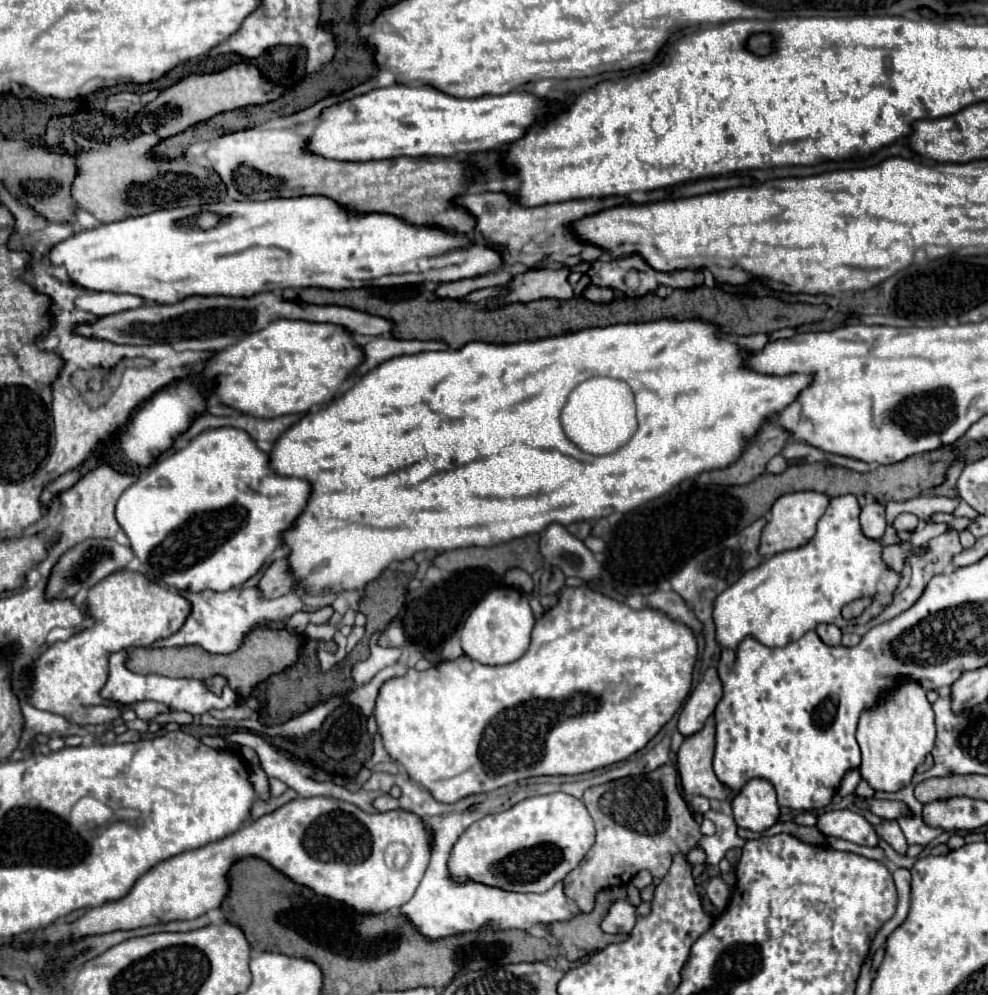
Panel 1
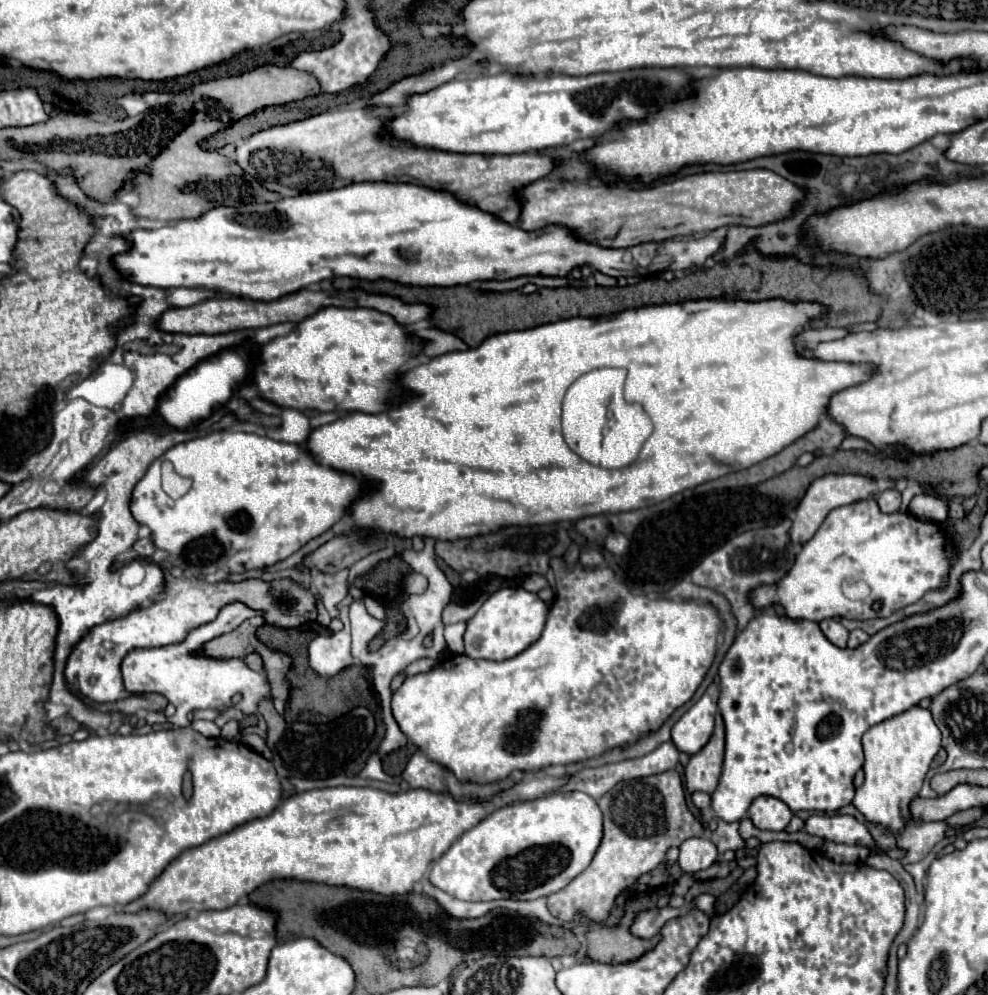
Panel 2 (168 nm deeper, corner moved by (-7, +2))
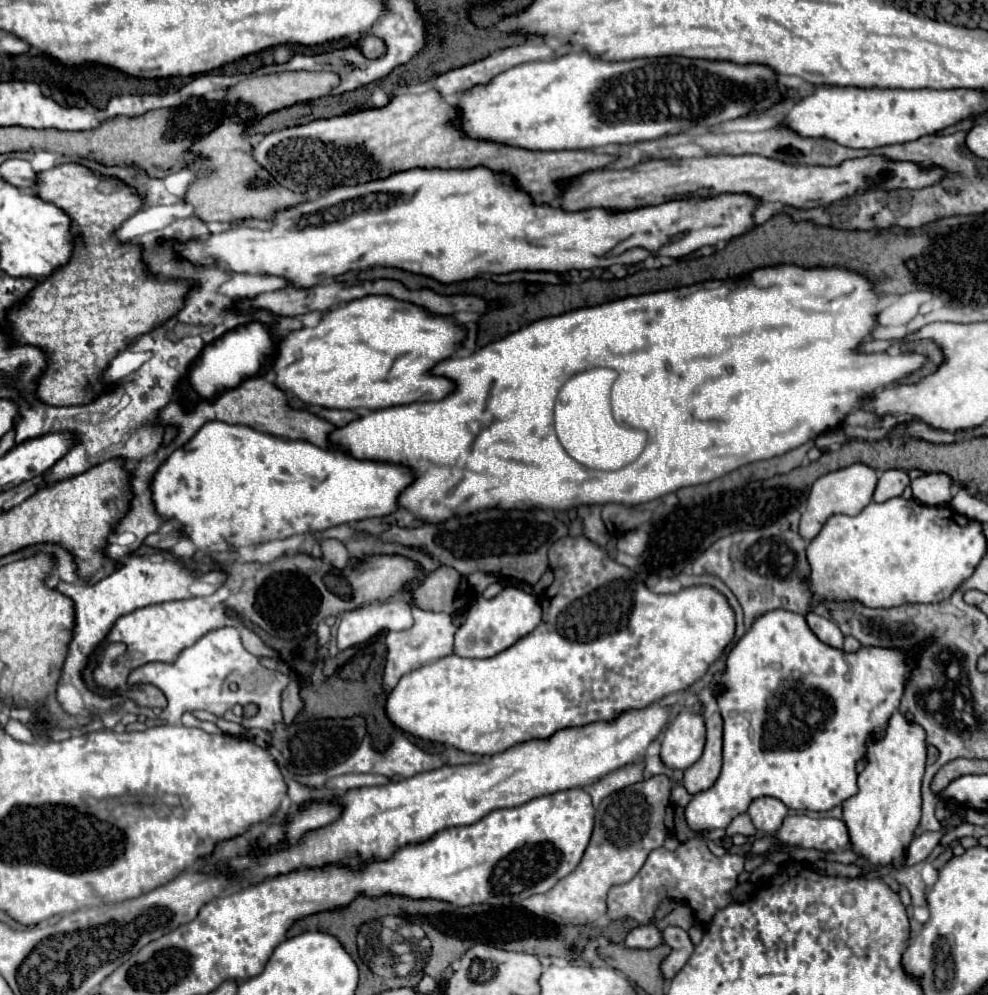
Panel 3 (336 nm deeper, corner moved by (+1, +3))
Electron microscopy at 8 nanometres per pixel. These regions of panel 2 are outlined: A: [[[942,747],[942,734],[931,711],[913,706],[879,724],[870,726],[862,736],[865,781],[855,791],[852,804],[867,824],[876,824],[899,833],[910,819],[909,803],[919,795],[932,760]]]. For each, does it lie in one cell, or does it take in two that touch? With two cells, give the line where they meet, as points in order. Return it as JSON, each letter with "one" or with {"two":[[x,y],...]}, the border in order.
{"A":"one"}

